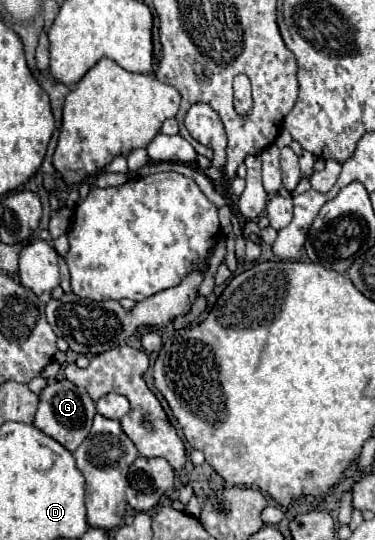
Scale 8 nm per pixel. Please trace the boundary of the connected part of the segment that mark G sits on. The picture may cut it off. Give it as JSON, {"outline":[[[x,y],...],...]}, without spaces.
{"outline":[[[50,379],[48,385],[40,393],[40,405],[38,405],[38,411],[36,411],[34,427],[38,427],[48,437],[56,439],[68,451],[76,451],[76,447],[88,437],[94,415],[96,415],[94,401],[86,393],[86,389],[72,385],[68,379],[60,379],[60,381]]]}

